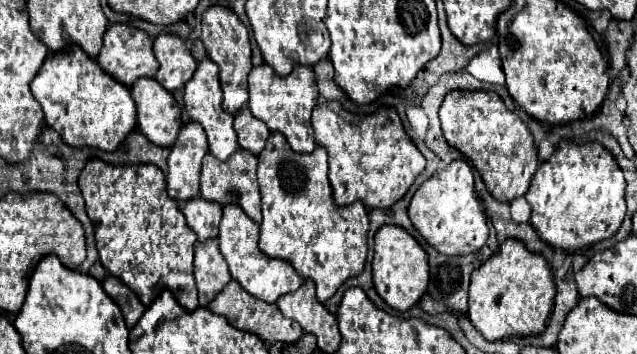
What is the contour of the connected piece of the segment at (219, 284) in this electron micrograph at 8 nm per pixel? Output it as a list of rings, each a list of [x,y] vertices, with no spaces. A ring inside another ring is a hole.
[[[206,239],[196,243],[194,277],[198,285],[200,307],[208,307],[210,301],[230,283],[230,271],[226,259],[218,249],[218,239]]]

